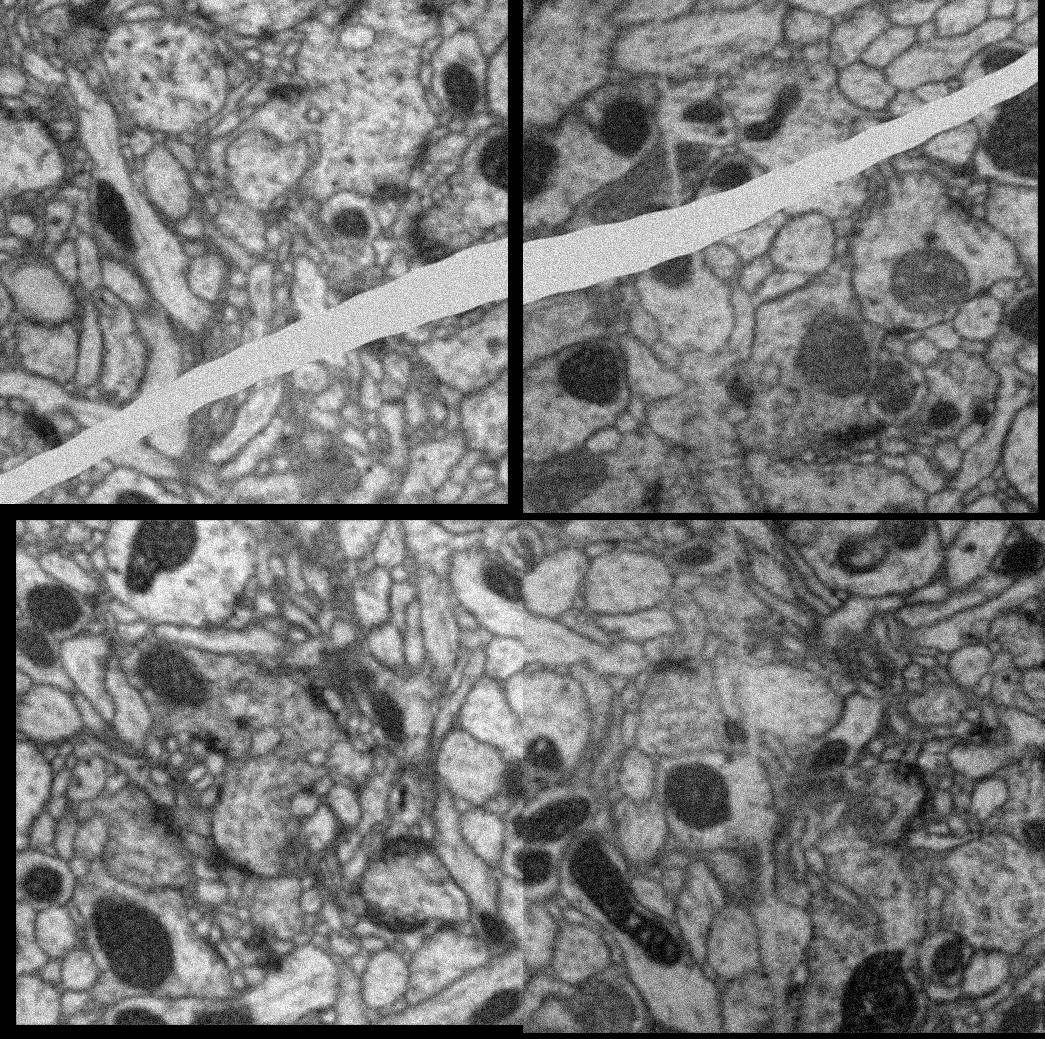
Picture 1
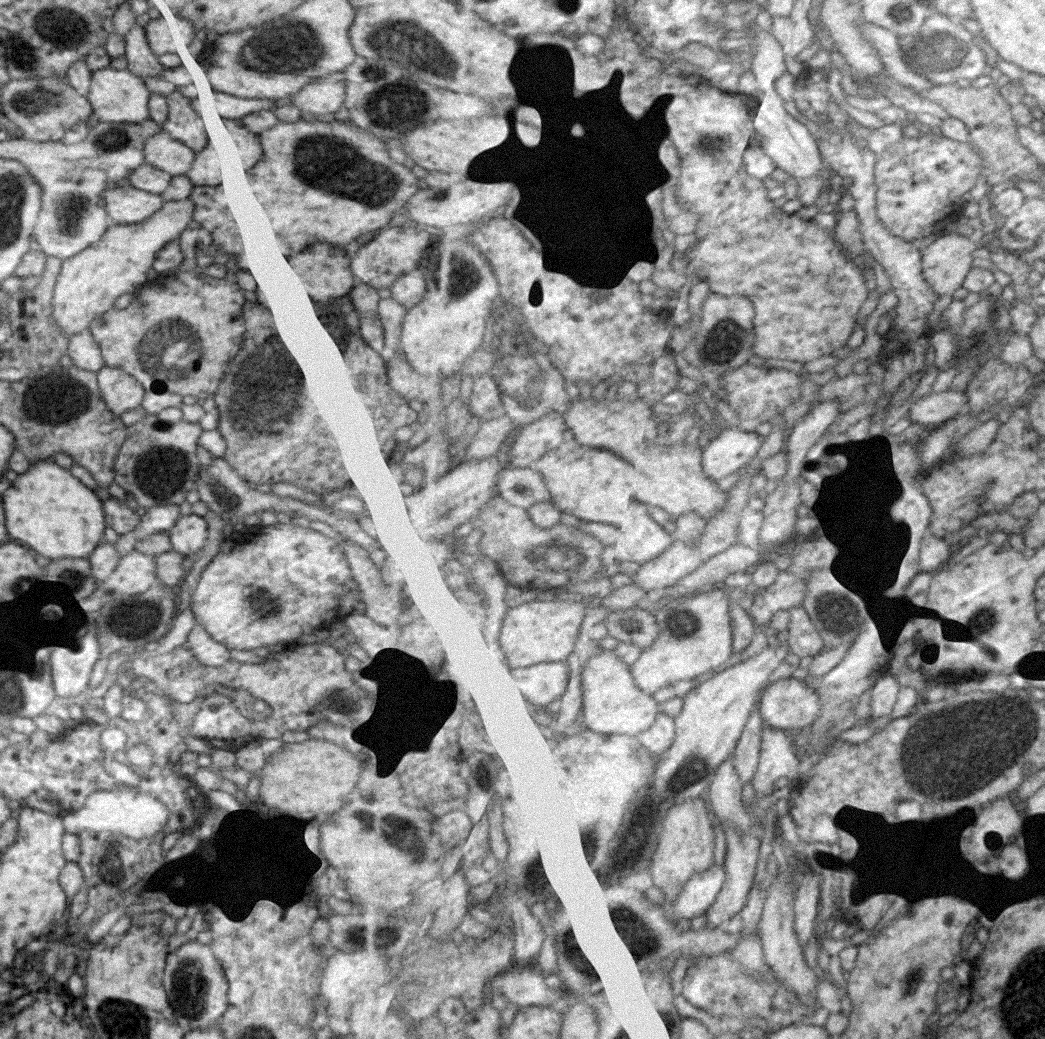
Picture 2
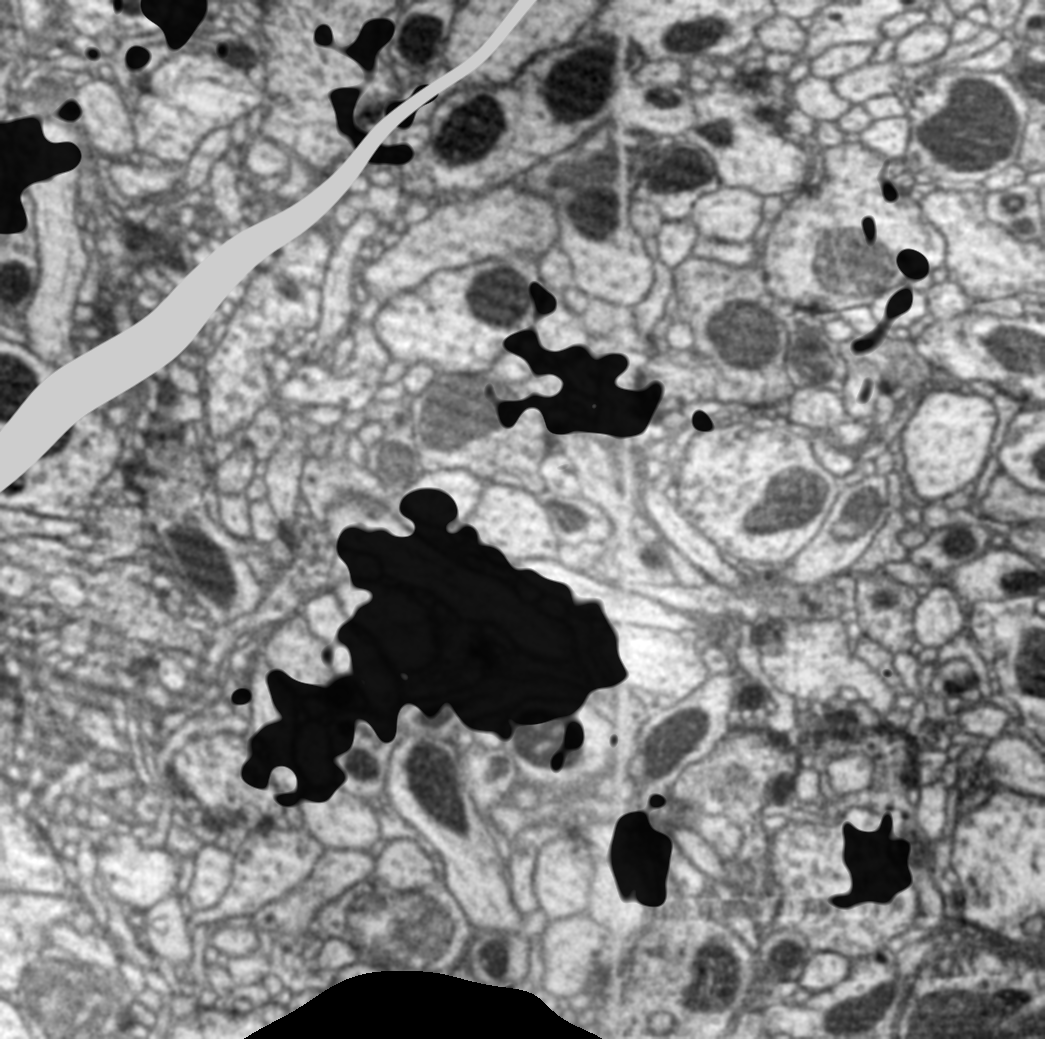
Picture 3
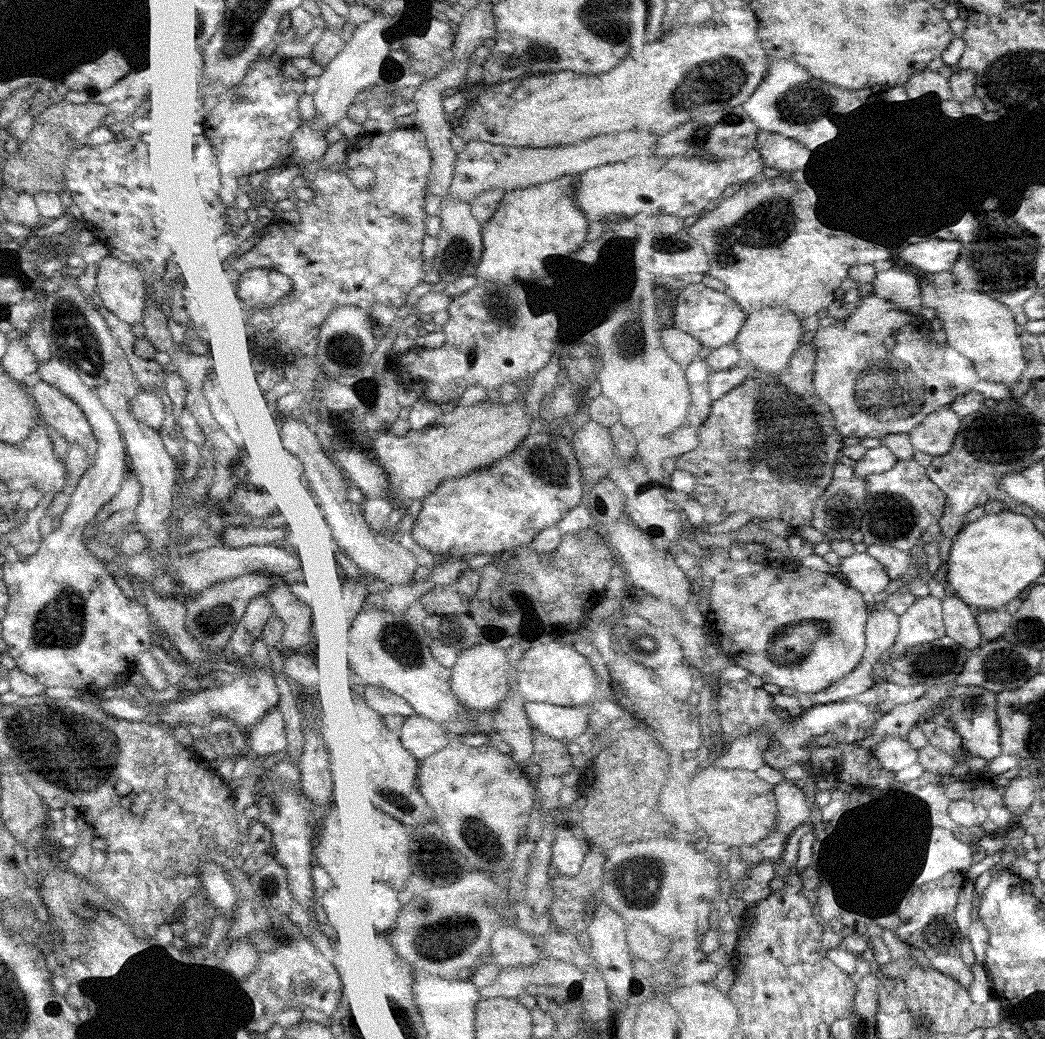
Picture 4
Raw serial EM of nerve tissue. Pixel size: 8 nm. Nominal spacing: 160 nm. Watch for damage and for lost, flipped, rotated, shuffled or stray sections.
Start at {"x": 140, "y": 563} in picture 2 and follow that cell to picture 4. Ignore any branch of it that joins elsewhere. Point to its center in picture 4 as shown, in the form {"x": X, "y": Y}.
{"x": 926, "y": 621}

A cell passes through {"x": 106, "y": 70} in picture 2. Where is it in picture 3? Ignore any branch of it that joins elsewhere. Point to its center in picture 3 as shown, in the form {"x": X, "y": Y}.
{"x": 926, "y": 44}

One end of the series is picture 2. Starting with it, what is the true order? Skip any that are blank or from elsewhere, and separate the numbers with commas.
2, 4, 1, 3

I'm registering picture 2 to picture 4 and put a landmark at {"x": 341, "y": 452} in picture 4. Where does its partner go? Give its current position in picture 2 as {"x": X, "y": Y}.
{"x": 736, "y": 450}

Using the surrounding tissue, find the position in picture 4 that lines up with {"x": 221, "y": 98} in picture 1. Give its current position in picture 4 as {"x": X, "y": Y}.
{"x": 216, "y": 223}

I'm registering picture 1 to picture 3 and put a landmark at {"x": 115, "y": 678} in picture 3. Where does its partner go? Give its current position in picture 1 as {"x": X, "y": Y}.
{"x": 278, "y": 796}

